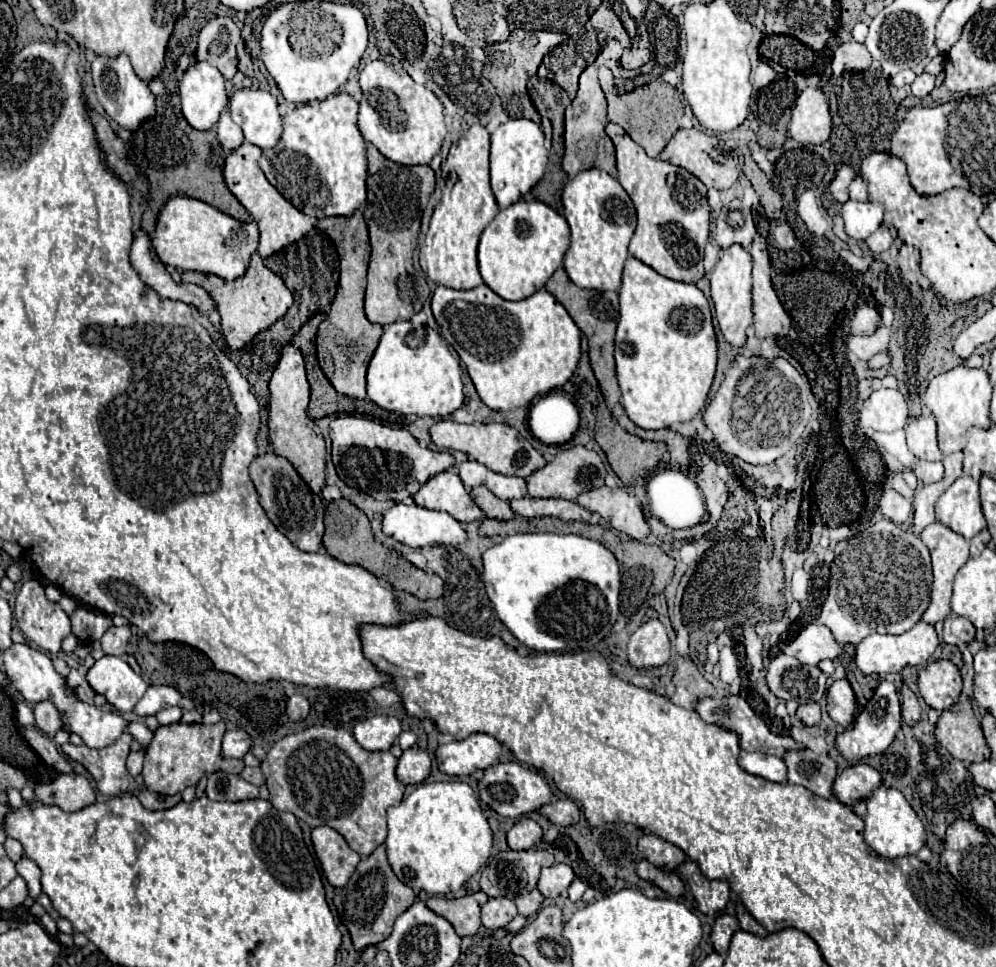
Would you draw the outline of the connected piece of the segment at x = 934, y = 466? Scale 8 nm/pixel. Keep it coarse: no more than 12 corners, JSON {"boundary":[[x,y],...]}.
{"boundary":[[920,460],[914,474],[924,484],[938,482],[944,474],[942,462]]}

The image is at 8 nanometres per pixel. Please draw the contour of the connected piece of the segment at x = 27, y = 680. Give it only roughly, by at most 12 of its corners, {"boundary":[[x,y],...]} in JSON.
{"boundary":[[12,644],[6,674],[24,700],[50,700],[88,748],[110,746],[128,722],[82,702],[52,660]]}

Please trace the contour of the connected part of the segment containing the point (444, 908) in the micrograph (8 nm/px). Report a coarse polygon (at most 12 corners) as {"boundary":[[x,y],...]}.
{"boundary":[[480,890],[464,898],[432,896],[426,906],[444,916],[458,936],[476,936]]}

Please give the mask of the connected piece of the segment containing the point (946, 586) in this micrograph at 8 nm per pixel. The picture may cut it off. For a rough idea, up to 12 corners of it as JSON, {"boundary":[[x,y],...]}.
{"boundary":[[942,522],[920,540],[932,556],[932,600],[922,620],[942,622],[956,570],[970,558],[964,536]]}

